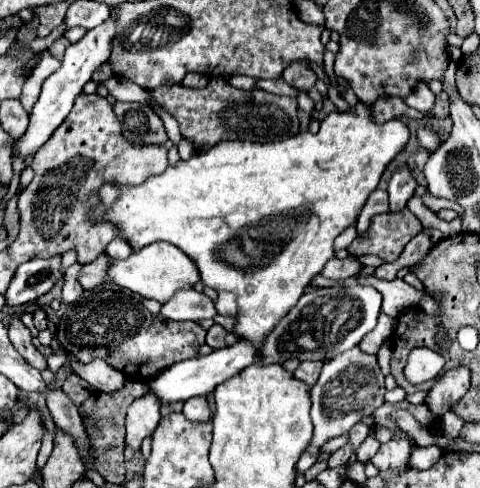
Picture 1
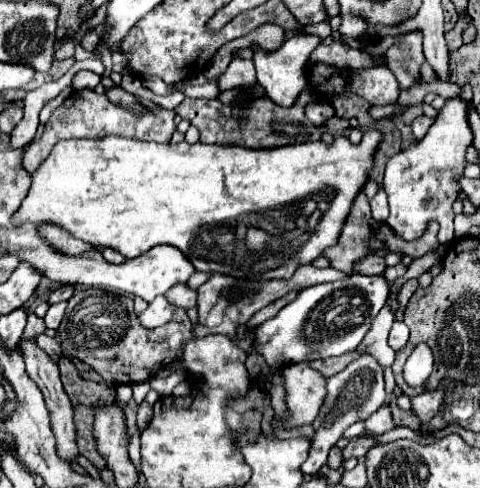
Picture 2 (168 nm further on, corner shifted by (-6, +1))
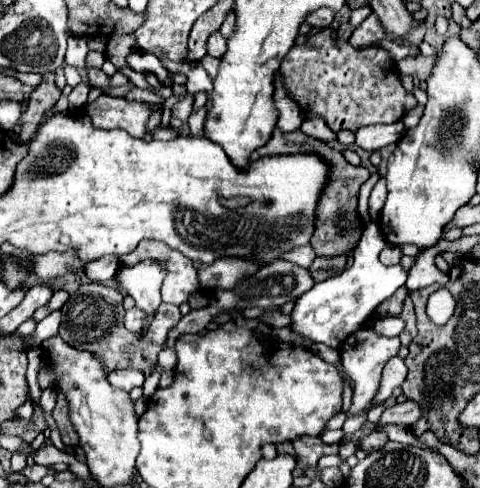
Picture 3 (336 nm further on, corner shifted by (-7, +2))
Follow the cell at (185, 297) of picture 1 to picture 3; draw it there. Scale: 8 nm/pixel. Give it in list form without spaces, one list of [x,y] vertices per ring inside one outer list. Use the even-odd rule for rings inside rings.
[[[131,308],[125,312],[125,318],[123,318],[123,324],[127,330],[131,332],[139,332],[141,326],[143,326],[143,320],[145,320],[145,314],[139,310],[139,308]]]

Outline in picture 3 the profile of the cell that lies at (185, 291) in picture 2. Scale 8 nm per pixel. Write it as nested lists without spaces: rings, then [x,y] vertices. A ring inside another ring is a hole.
[[[143,240],[143,244],[135,248],[135,252],[129,252],[127,256],[119,256],[121,266],[133,266],[143,260],[159,260],[165,264],[167,276],[163,282],[163,302],[179,306],[187,302],[191,292],[199,290],[193,262],[187,260],[183,254],[175,252],[173,248],[167,248],[167,244]]]

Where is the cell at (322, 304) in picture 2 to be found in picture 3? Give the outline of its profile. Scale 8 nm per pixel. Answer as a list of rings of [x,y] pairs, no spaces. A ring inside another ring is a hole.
[[[367,224],[363,228],[361,240],[353,250],[353,266],[345,268],[339,276],[333,276],[325,282],[315,284],[309,292],[305,292],[293,308],[293,324],[291,328],[303,338],[325,344],[331,348],[339,348],[349,334],[369,320],[371,312],[389,296],[395,294],[399,286],[407,280],[407,270],[401,266],[385,266],[379,260],[379,252],[387,244],[383,230],[379,224]]]

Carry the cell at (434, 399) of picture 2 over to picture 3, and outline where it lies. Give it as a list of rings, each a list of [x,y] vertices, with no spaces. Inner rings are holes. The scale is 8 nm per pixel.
[[[407,400],[407,402],[403,402],[403,404],[395,404],[395,406],[387,408],[387,410],[381,414],[377,426],[387,426],[387,424],[411,426],[411,424],[415,424],[419,418],[421,418],[421,408],[419,408],[419,404]]]

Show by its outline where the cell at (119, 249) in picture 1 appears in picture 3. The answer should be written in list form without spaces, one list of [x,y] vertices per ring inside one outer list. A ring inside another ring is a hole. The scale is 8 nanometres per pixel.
[[[103,256],[99,260],[93,260],[85,264],[85,276],[91,282],[107,282],[113,278],[113,274],[119,270],[117,256]]]

